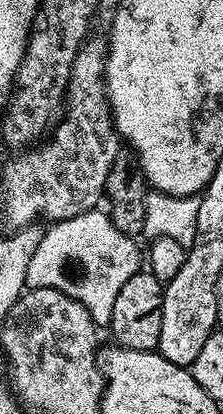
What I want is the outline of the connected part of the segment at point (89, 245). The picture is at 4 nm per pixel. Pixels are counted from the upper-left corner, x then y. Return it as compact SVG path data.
M100 209L53 222L45 230L38 249L34 249L34 257L30 257L30 265L26 269L27 286L53 287L61 290L84 305L97 325L111 324L112 310L114 303L118 301L122 285L126 285L126 281L130 281L130 277L134 277L134 273L142 267L142 251L136 248L136 243L137 240L133 236L118 233L118 229L112 223L111 214Z

